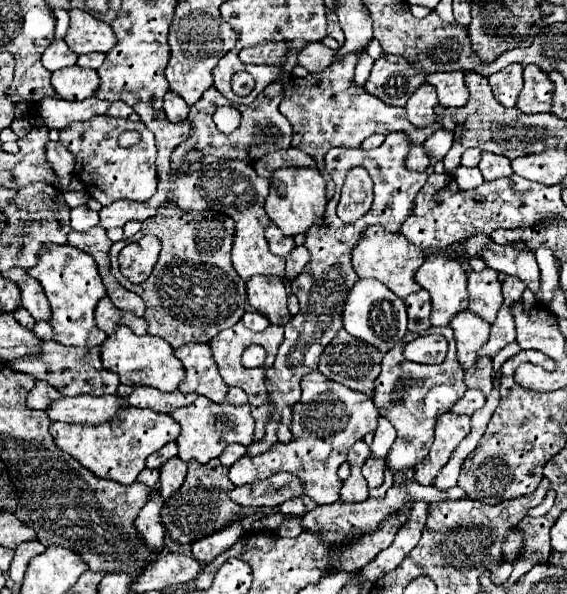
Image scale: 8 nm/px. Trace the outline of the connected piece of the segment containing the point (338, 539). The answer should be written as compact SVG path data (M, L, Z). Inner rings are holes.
M403 480L401 486L391 486L387 490L387 496L385 498L369 498L369 500L363 500L363 502L341 502L337 500L335 504L327 504L327 506L317 506L315 510L307 512L301 522L303 522L303 528L309 530L309 532L319 532L323 542L329 542L329 544L343 544L343 542L349 542L349 540L355 540L359 538L361 534L365 532L373 532L377 530L377 526L381 524L381 520L385 520L389 514L395 514L399 512L407 502L415 502L415 500L425 500L425 502L441 502L441 500L447 500L447 492L441 492L433 486L421 486L413 480Z

